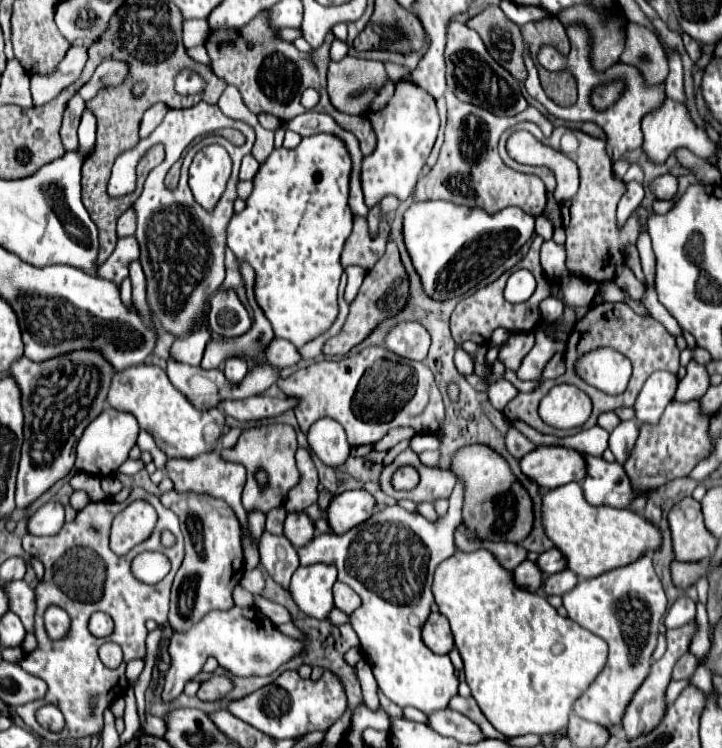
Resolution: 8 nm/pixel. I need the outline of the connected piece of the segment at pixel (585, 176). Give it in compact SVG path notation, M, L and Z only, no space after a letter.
M577 132L577 140L579 140L579 148L575 152L569 152L567 156L579 168L579 190L571 202L561 204L563 228L567 234L567 242L565 242L567 268L573 272L581 272L585 278L595 282L613 280L615 268L625 262L625 246L629 242L637 242L639 226L645 226L651 212L639 206L625 222L625 228L619 230L615 226L615 210L625 192L625 184L615 180L611 172L613 162L605 154L603 140L583 132Z

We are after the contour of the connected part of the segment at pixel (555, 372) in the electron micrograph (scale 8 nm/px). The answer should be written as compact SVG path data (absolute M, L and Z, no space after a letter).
M555 354L549 364L545 366L545 372L543 372L543 378L557 378L565 372L565 360L563 360L563 354Z

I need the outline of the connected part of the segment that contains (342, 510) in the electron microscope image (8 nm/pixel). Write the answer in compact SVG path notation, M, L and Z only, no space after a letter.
M347 490L331 498L327 522L335 534L345 534L373 514L375 498L367 490Z

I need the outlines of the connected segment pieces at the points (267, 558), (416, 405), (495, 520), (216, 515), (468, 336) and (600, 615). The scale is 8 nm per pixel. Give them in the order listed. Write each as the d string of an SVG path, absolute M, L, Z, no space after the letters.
M265 530L259 538L259 552L261 552L261 564L269 572L269 576L285 590L289 590L289 582L293 572L299 568L297 550L293 544L289 544L287 538L275 536Z
M369 346L341 360L315 362L307 368L299 368L285 380L281 378L277 384L285 396L301 398L295 416L303 432L323 416L339 418L339 424L349 434L351 446L375 444L391 428L399 426L409 426L417 434L437 434L445 420L441 392L437 390L429 366L401 358L383 346Z
M475 444L457 450L451 458L451 468L455 478L463 482L463 526L477 534L479 540L489 542L515 542L527 538L533 526L533 508L529 494L523 490L519 480L509 470L507 462L487 446Z
M175 490L161 494L161 504L171 508L181 522L185 536L185 558L173 580L169 624L173 630L189 630L211 610L229 610L233 606L233 588L243 576L243 560L235 564L233 554L241 554L241 528L233 510L211 496L179 494Z
M535 236L533 242L531 242L529 252L525 254L525 258L519 264L515 264L515 268L513 268L513 270L527 268L535 276L537 288L535 288L533 296L525 304L509 304L503 298L503 288L505 288L505 282L507 282L507 278L509 278L511 272L505 272L493 284L489 284L489 286L477 290L475 294L467 296L465 300L461 300L457 304L457 308L455 308L453 316L451 316L451 336L457 342L457 346L461 346L465 340L471 340L471 342L477 342L477 344L487 344L489 338L491 338L491 334L493 334L493 330L499 328L499 326L507 328L509 332L529 332L529 330L535 330L535 326L541 322L541 314L539 314L537 306L539 306L541 300L549 298L549 280L545 278L543 268L539 266L539 248L541 248L541 244L543 244L543 238Z
M643 554L637 562L599 574L593 580L579 580L569 594L561 596L567 616L581 628L601 636L609 646L605 668L591 682L591 686L575 700L575 714L601 726L613 726L621 722L621 716L649 674L651 654L657 644L659 622L667 610L667 596L661 580L657 578L651 558Z

